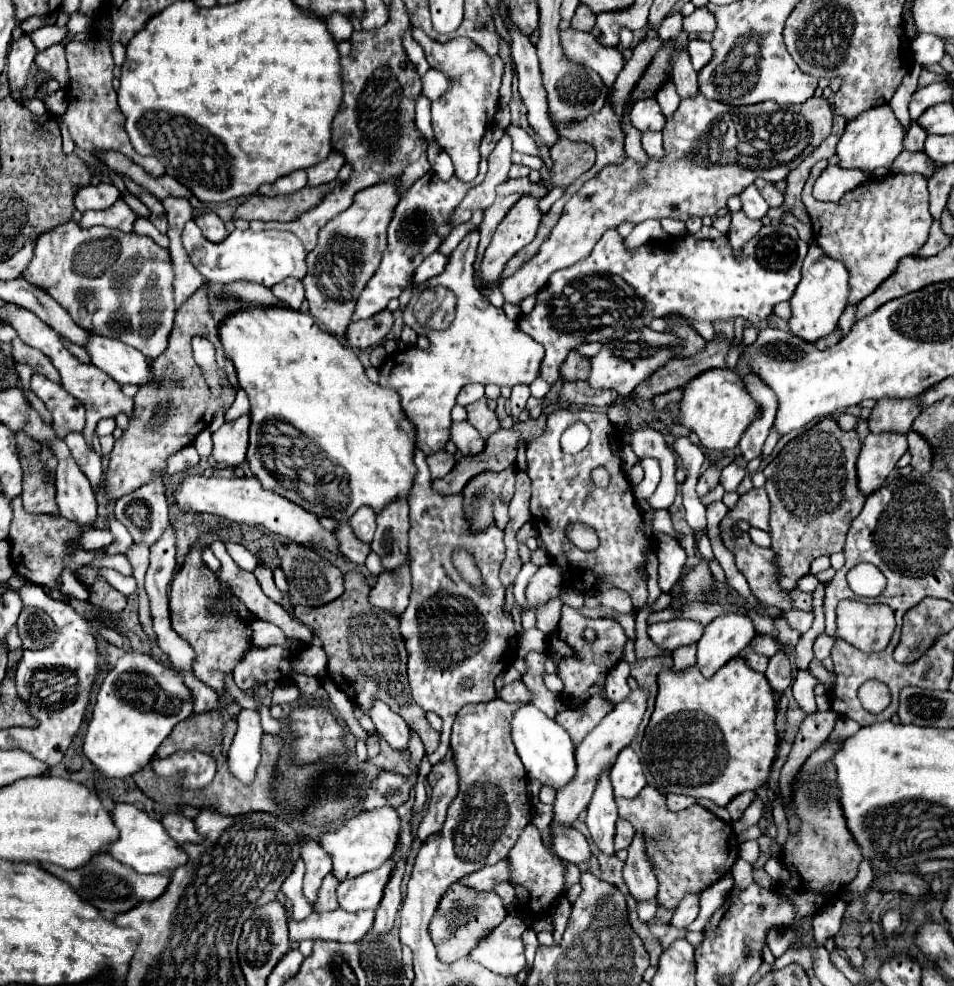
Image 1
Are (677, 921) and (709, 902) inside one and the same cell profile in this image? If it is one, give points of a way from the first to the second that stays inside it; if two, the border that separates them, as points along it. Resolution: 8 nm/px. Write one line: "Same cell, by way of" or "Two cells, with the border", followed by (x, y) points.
Two cells, with the border (687, 931), (687, 927), (689, 927), (691, 923), (694, 923), (695, 919), (697, 919), (697, 917), (699, 916), (700, 894)

